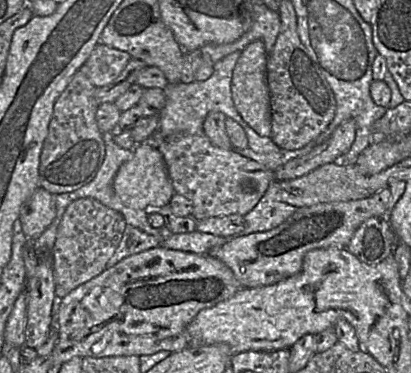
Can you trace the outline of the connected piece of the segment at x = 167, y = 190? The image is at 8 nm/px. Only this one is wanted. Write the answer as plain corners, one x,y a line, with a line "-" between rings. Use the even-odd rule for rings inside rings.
150,142
135,145
132,151
132,158
120,166
114,177
115,194
125,206
136,210
168,205
175,192
161,153

